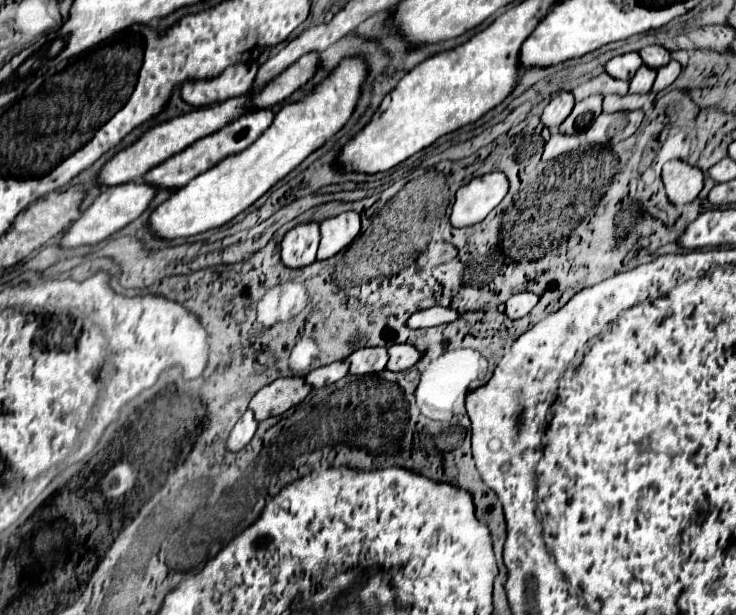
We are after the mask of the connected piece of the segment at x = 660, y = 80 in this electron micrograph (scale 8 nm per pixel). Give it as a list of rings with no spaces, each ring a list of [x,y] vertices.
[[[672,60],[670,64],[658,68],[658,76],[656,76],[656,82],[654,82],[654,88],[652,88],[652,90],[654,90],[654,92],[666,90],[666,88],[680,76],[680,72],[682,72],[682,66],[680,66],[676,60]]]

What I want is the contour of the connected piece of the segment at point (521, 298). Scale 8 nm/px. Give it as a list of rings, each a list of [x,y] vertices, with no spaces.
[[[520,292],[520,294],[514,294],[514,296],[508,298],[504,314],[510,320],[518,320],[518,318],[526,316],[536,304],[538,304],[538,296],[536,294],[532,294],[532,292]]]

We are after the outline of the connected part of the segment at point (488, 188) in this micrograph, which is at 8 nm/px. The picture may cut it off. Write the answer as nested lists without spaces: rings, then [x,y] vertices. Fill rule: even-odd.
[[[490,172],[470,180],[456,194],[450,222],[454,228],[468,228],[482,222],[508,194],[508,178],[502,172]]]

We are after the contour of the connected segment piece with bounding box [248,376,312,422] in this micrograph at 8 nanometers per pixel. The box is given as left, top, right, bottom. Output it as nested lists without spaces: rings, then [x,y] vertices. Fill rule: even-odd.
[[[298,376],[278,378],[272,384],[264,386],[260,392],[256,392],[248,408],[254,412],[254,418],[262,422],[270,416],[278,416],[288,408],[300,404],[310,394],[310,390],[312,388],[304,382],[304,378]]]

